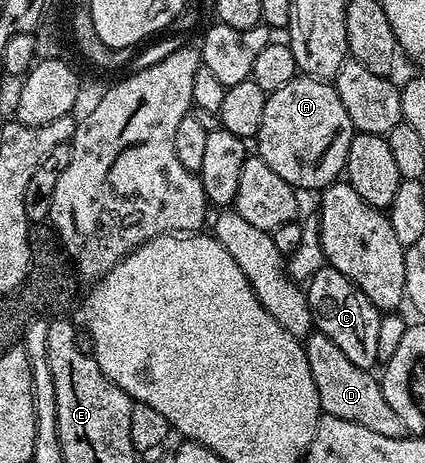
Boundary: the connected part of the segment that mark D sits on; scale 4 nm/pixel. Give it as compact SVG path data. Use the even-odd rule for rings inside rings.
M316 331L310 332L303 344L307 355L307 367L311 367L311 379L315 379L315 391L319 391L319 403L322 413L335 415L335 419L347 419L347 423L359 423L359 427L368 427L378 435L404 437L407 430L403 419L391 411L391 403L383 399L380 380L368 369L355 367L327 335Z

